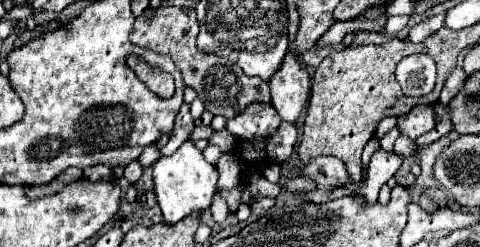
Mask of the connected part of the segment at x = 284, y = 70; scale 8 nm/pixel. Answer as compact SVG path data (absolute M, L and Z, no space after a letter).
M289 52L267 84L271 90L271 104L279 112L281 120L295 124L309 96L307 68Z

